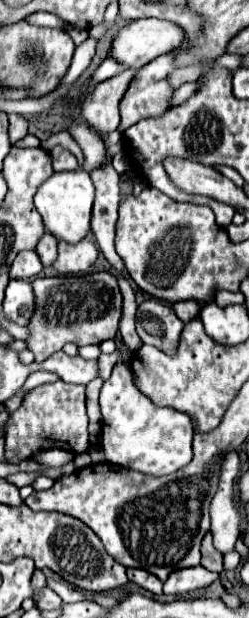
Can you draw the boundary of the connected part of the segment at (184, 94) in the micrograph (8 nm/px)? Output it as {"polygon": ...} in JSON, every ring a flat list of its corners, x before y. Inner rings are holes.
{"polygon":[[185,83,185,85,181,85,181,87,177,89,177,93,173,95,173,101,171,101,171,103,181,105,181,103,185,103,195,91,199,91,199,89,195,89,195,83]]}

